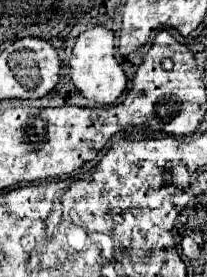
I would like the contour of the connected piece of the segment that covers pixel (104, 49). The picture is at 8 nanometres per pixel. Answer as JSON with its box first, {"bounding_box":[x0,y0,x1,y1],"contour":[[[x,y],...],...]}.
{"bounding_box":[70,26,126,104],"contour":[[[94,26],[76,38],[70,58],[70,78],[78,92],[96,104],[114,104],[126,90],[126,74],[114,56],[114,32],[104,26]]]}

